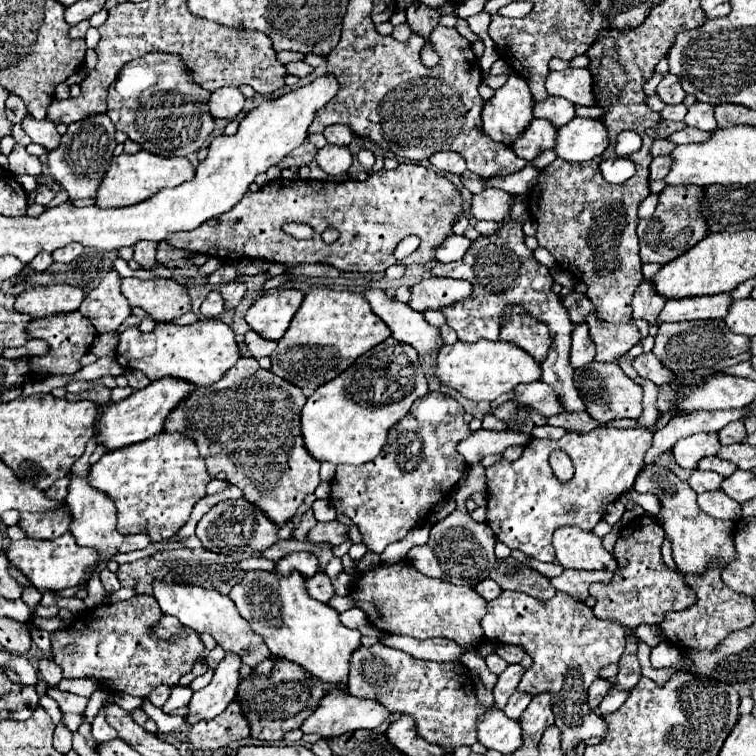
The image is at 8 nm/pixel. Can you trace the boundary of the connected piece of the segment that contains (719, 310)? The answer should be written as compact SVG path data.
M731 293L715 297L689 297L683 301L667 301L659 321L697 321L697 319L723 319L733 305Z

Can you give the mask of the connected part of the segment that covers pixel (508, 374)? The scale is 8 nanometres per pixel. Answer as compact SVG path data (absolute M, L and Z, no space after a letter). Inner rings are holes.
M457 341L453 345L443 345L437 353L437 365L435 365L435 377L459 391L469 401L495 401L499 395L515 389L521 383L531 383L541 377L539 363L529 355L523 353L517 345L505 343L505 341L477 341L477 343L463 343Z

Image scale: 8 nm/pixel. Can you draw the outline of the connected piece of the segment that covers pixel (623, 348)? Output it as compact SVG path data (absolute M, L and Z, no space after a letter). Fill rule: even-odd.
M591 313L587 317L587 325L589 325L591 339L593 339L595 347L597 347L595 361L609 363L613 359L619 359L633 345L637 345L641 341L639 329L633 323L607 325L607 321L599 321L599 317L595 313Z

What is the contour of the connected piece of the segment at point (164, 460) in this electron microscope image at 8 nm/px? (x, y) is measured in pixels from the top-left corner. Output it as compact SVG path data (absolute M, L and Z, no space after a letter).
M159 433L143 443L105 453L89 471L89 485L111 497L117 507L117 531L123 535L145 533L153 543L173 537L189 521L191 509L205 497L209 481L197 447L179 433Z

